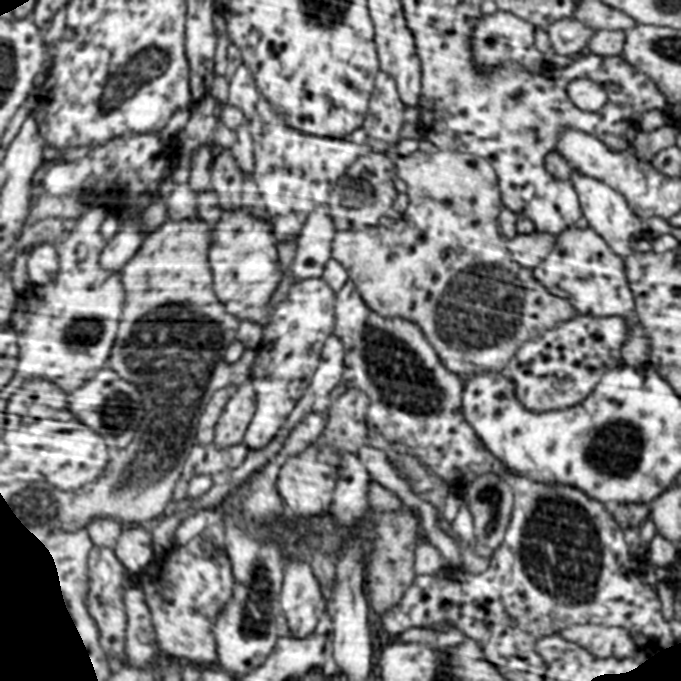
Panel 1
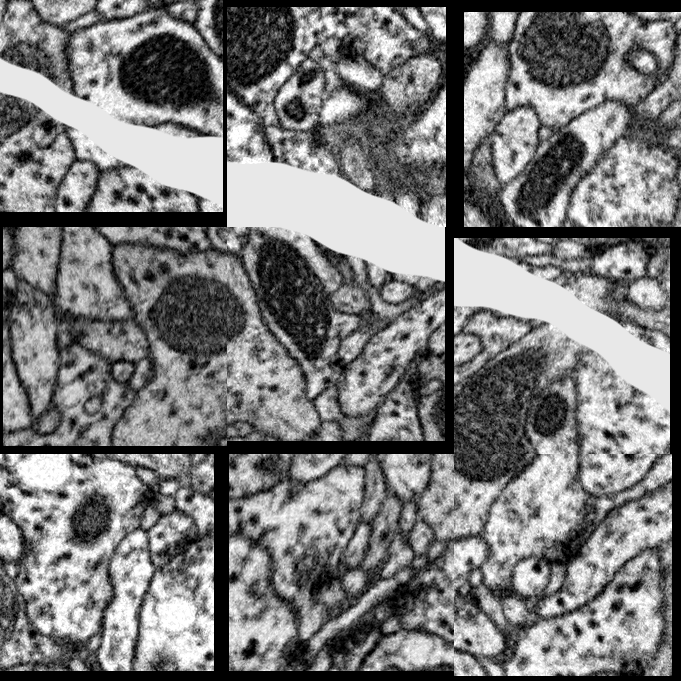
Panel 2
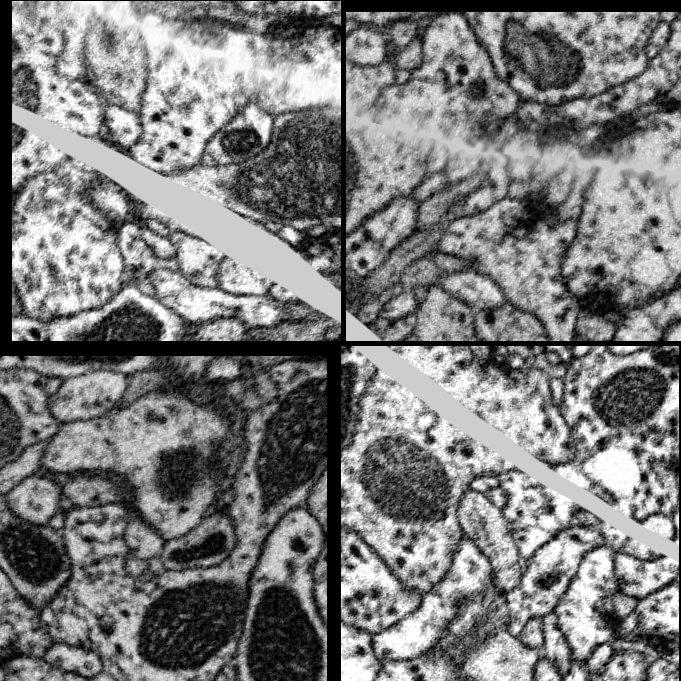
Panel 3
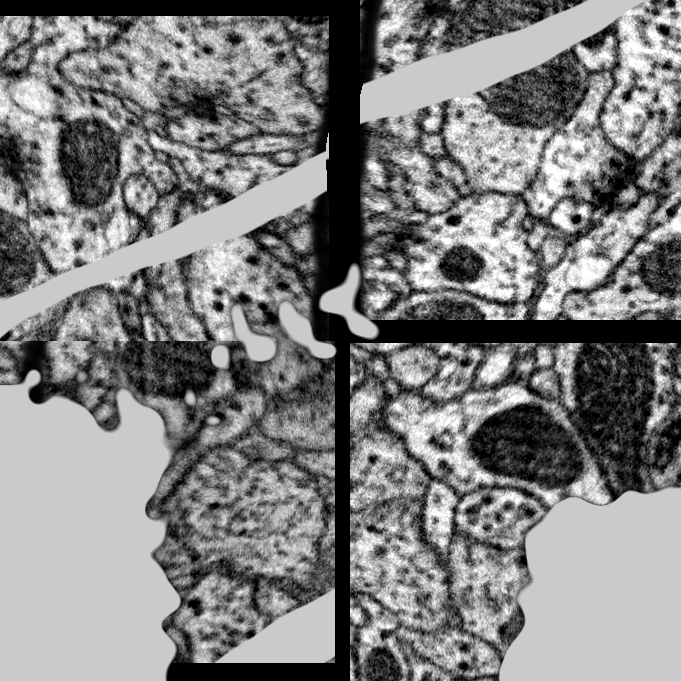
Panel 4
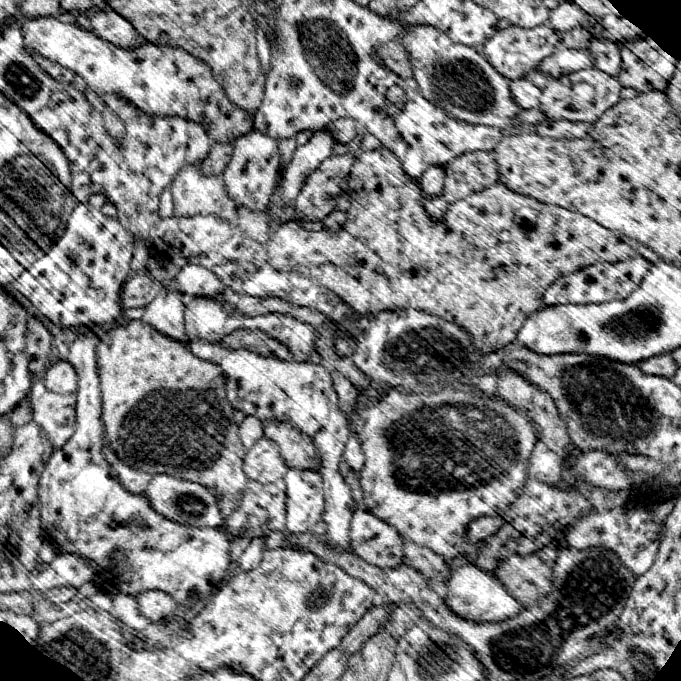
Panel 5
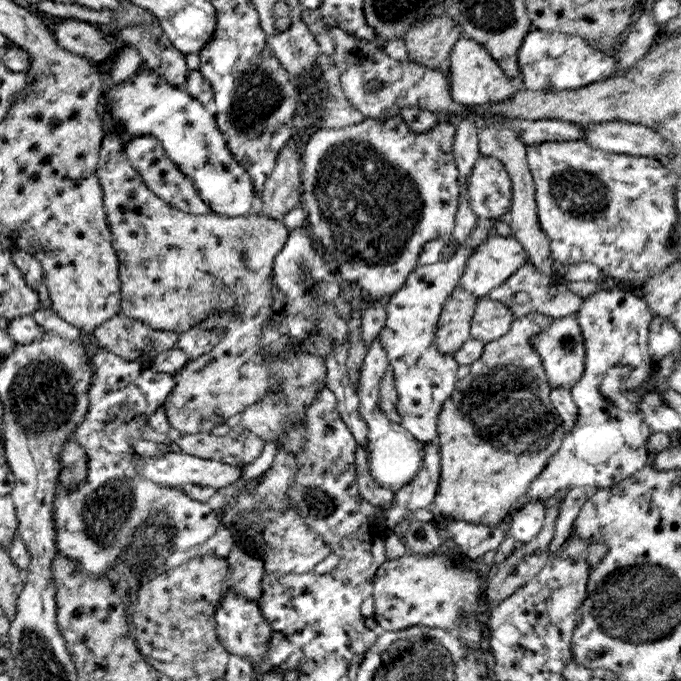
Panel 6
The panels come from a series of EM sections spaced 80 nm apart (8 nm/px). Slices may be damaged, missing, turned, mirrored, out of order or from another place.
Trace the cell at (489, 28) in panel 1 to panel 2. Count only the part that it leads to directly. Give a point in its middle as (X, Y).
(5, 538)

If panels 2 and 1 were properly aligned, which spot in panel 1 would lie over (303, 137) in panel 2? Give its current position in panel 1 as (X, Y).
(467, 470)

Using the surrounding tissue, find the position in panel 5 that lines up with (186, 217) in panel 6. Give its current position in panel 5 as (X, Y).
(549, 283)

